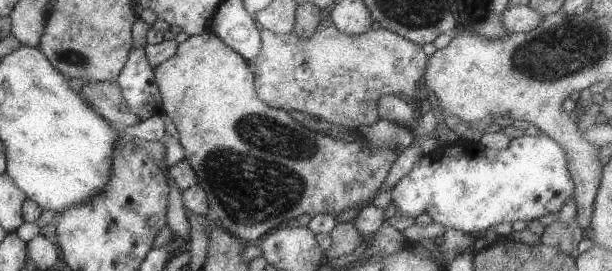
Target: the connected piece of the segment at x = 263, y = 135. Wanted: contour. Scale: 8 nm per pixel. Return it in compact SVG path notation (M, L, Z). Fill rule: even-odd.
M209 29L177 44L173 56L153 70L161 113L175 125L183 159L205 192L211 216L244 245L301 214L313 217L323 212L335 216L345 209L371 203L398 156L393 150L367 152L357 140L342 142L309 132L288 112L265 106L255 96L249 63Z

